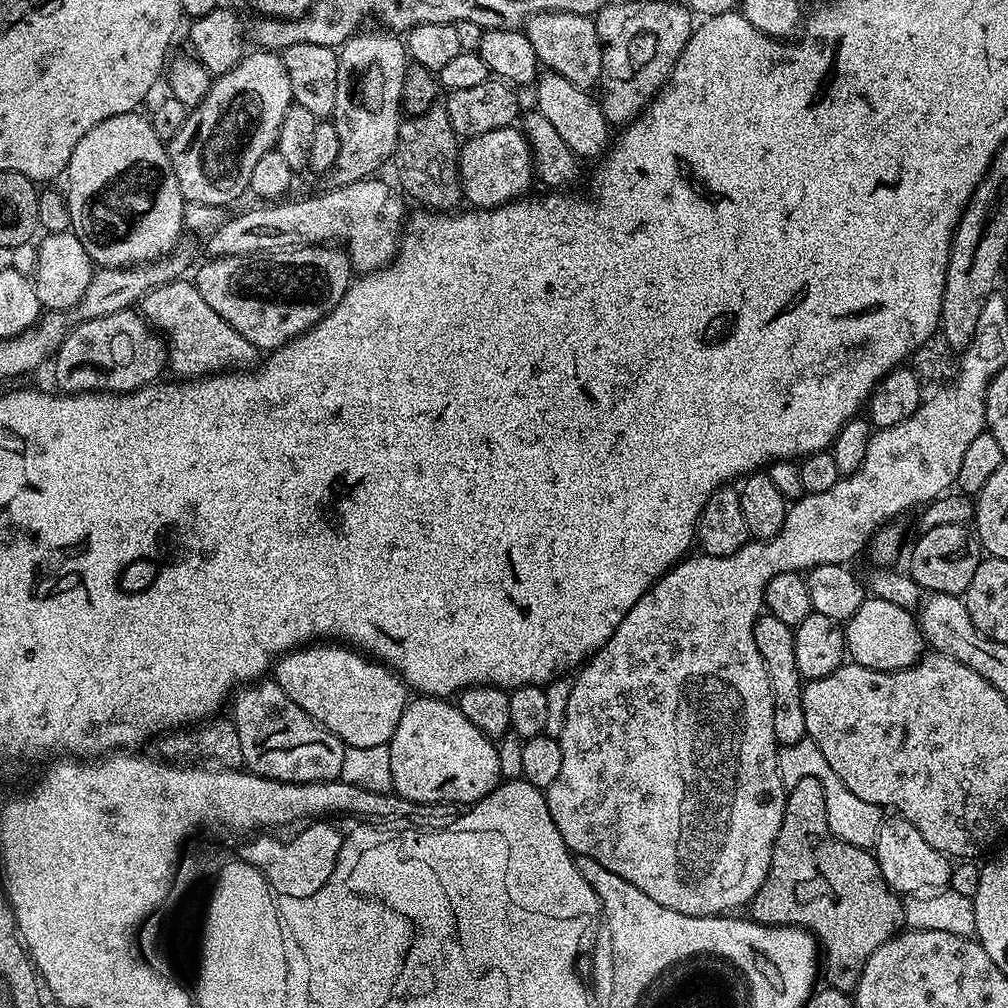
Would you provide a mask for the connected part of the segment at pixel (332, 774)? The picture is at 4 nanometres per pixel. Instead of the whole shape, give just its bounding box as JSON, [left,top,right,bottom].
[230,682,345,784]

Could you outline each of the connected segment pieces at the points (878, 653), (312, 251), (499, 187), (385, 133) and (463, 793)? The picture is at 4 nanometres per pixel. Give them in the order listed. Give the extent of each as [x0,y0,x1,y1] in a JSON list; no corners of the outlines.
[[843,598,926,672],[194,246,354,350],[460,126,534,210],[323,30,410,190],[388,694,502,806]]

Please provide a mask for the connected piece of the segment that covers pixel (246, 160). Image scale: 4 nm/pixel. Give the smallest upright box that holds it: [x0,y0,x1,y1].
[167,50,294,209]

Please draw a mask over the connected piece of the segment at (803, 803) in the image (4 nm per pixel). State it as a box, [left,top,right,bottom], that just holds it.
[750,776,905,993]

